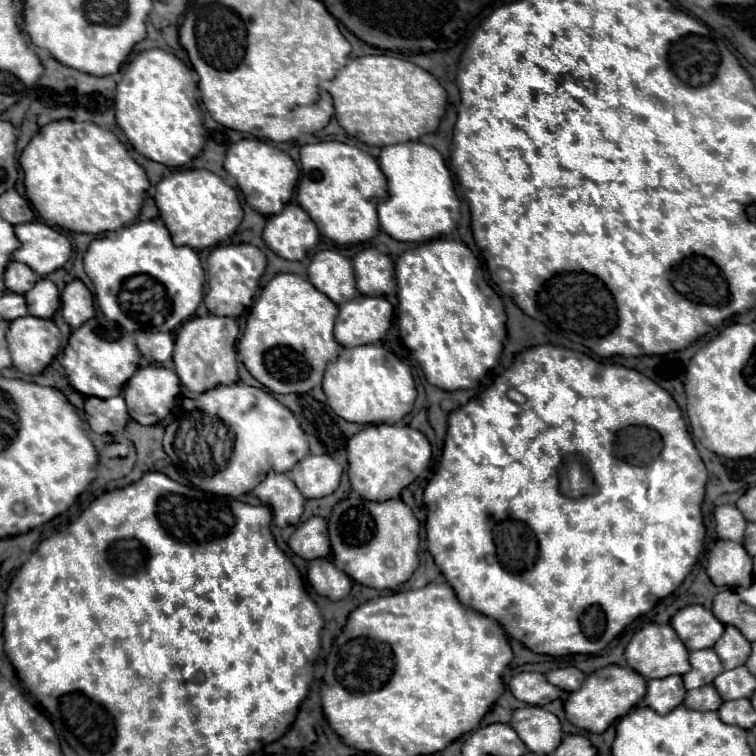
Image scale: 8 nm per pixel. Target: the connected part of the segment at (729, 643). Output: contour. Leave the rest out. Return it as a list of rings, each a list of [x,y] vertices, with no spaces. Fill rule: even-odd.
[[[727,625],[725,633],[713,645],[713,651],[719,655],[725,669],[735,669],[739,665],[745,665],[751,653],[751,643],[741,635],[737,627]]]

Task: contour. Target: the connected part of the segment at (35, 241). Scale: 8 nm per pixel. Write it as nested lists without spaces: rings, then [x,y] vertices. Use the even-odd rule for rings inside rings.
[[[41,221],[15,225],[15,235],[21,247],[13,253],[13,259],[29,265],[39,277],[61,269],[71,257],[71,243],[67,237]]]

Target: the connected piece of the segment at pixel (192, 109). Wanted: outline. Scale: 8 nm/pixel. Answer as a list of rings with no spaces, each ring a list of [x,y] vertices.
[[[163,49],[141,51],[131,63],[127,63],[115,93],[115,117],[137,153],[167,167],[183,167],[201,153],[205,145],[205,129],[201,111],[195,103],[195,89],[191,69]]]

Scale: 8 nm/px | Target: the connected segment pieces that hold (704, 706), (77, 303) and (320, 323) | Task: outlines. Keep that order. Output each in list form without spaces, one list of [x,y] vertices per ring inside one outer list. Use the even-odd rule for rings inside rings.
[[[703,685],[699,689],[687,691],[685,701],[683,701],[685,707],[695,709],[695,711],[713,711],[713,709],[719,709],[721,703],[723,701],[721,701],[721,697],[713,685]]]
[[[73,279],[71,283],[65,285],[61,293],[61,315],[69,323],[71,329],[77,329],[79,325],[83,325],[83,321],[95,315],[93,295],[83,285],[83,281]]]
[[[293,273],[275,275],[250,309],[237,353],[247,371],[273,393],[307,393],[321,385],[325,365],[335,361],[341,345],[333,337],[337,305]]]

